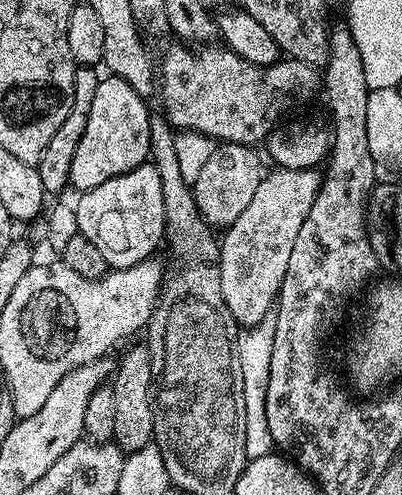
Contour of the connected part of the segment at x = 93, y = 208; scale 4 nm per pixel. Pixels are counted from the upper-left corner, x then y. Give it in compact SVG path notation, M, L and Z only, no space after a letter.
M154 162L142 163L124 175L118 175L97 185L97 189L82 192L78 198L79 203L74 204L79 226L78 234L89 237L89 241L93 241L93 245L97 245L97 250L101 252L101 257L105 257L108 268L132 267L142 259L150 259L156 254L155 246L164 242L167 225L165 201L161 193L161 177L157 173Z

